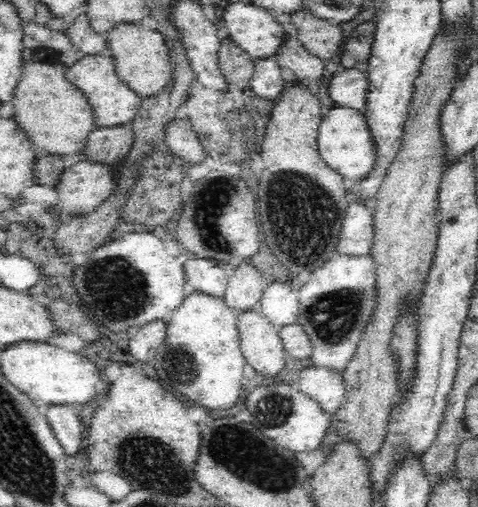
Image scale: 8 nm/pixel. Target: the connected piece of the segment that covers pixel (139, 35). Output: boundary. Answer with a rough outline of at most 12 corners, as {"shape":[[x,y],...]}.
{"shape":[[139,24],[108,32],[117,77],[137,95],[173,77],[165,36]]}

